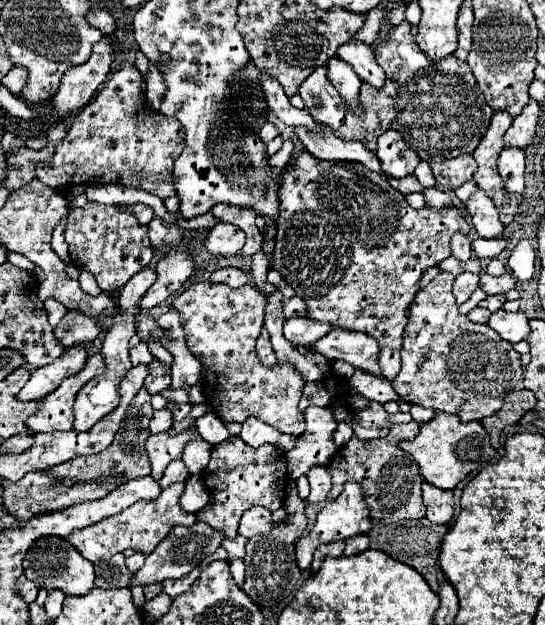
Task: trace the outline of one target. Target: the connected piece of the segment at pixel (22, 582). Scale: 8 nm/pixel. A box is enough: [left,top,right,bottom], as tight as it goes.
[17,575,39,603]

